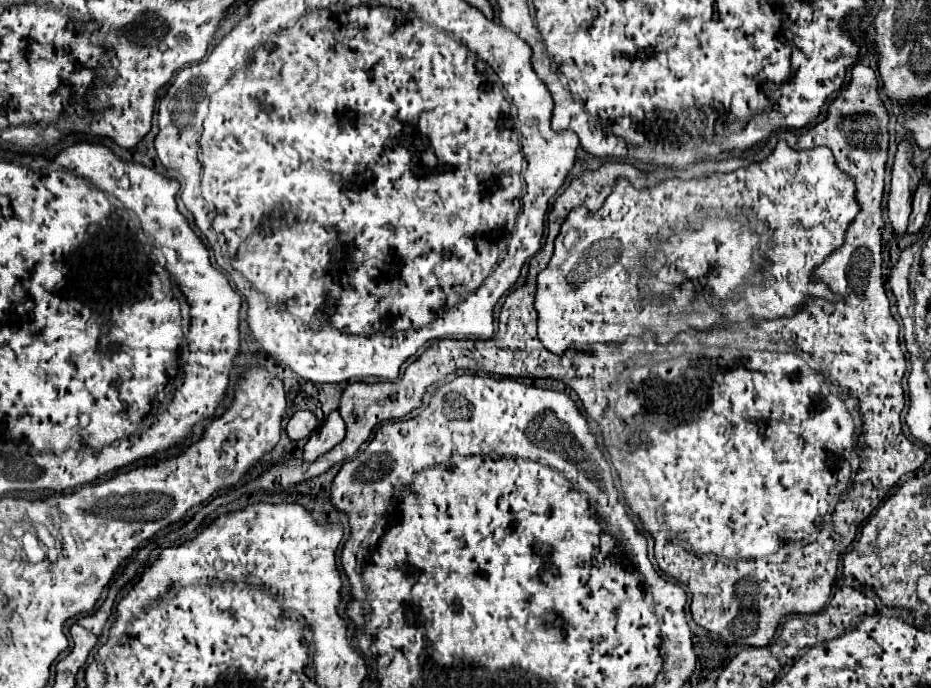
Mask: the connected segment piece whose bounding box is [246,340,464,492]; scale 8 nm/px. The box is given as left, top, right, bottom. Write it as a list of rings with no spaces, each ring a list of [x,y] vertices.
[[[436,340],[432,346],[428,346],[404,372],[404,378],[398,378],[396,382],[374,382],[374,384],[366,384],[366,382],[350,382],[340,398],[340,406],[338,412],[342,416],[342,420],[346,422],[346,438],[328,454],[324,454],[320,460],[312,462],[312,464],[304,464],[302,468],[296,468],[294,474],[286,474],[284,464],[280,466],[272,466],[268,472],[264,472],[264,476],[256,478],[254,482],[248,484],[248,492],[256,492],[256,490],[264,490],[264,492],[272,492],[272,490],[286,490],[294,484],[300,484],[304,480],[310,480],[314,476],[324,474],[326,470],[332,468],[332,464],[350,460],[358,448],[370,438],[372,428],[378,422],[384,420],[394,420],[394,418],[402,418],[408,412],[412,412],[416,406],[420,406],[422,394],[424,390],[442,380],[446,374],[454,372],[456,368],[462,368],[462,356],[464,356],[464,344],[460,344],[460,340]]]

